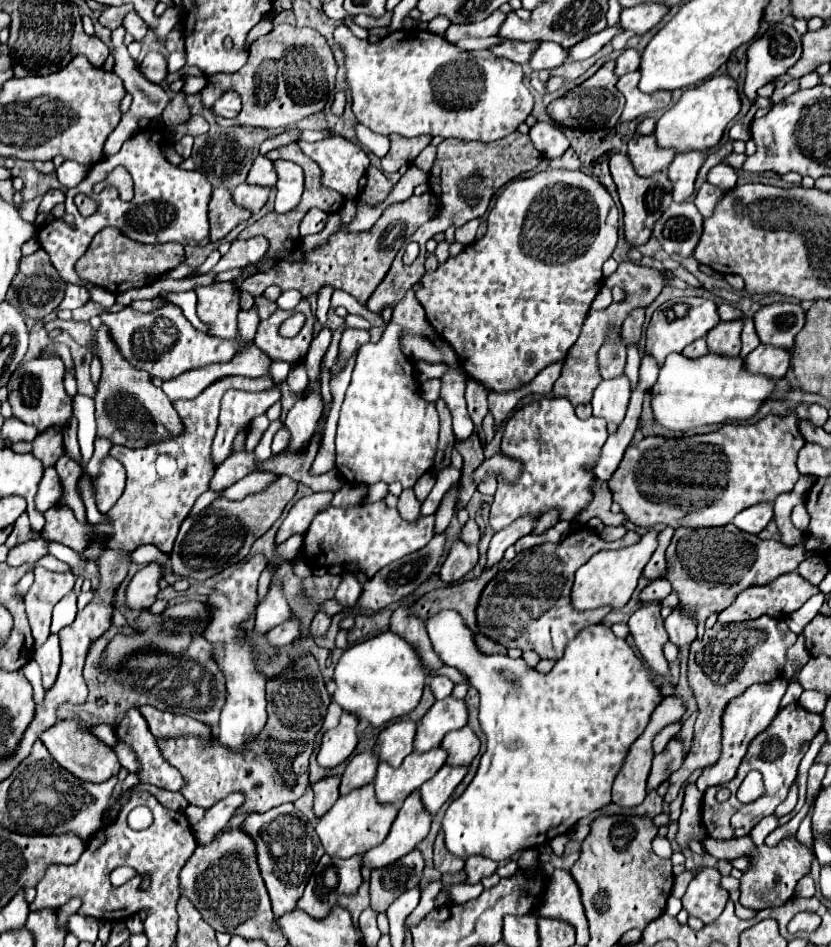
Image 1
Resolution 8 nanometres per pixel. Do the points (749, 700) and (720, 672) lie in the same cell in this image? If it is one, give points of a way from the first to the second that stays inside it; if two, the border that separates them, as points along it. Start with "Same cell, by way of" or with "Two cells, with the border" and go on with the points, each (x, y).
Two cells, with the border (723, 713), (728, 703), (738, 695), (741, 695), (749, 686), (756, 683), (770, 682)

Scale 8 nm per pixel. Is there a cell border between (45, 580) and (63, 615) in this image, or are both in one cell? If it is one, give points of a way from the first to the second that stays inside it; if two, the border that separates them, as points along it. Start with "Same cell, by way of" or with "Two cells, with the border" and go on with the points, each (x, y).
Two cells, with the border (51, 632), (51, 622), (53, 619), (54, 607), (64, 597), (66, 597), (66, 595), (69, 595), (71, 592), (73, 592)

